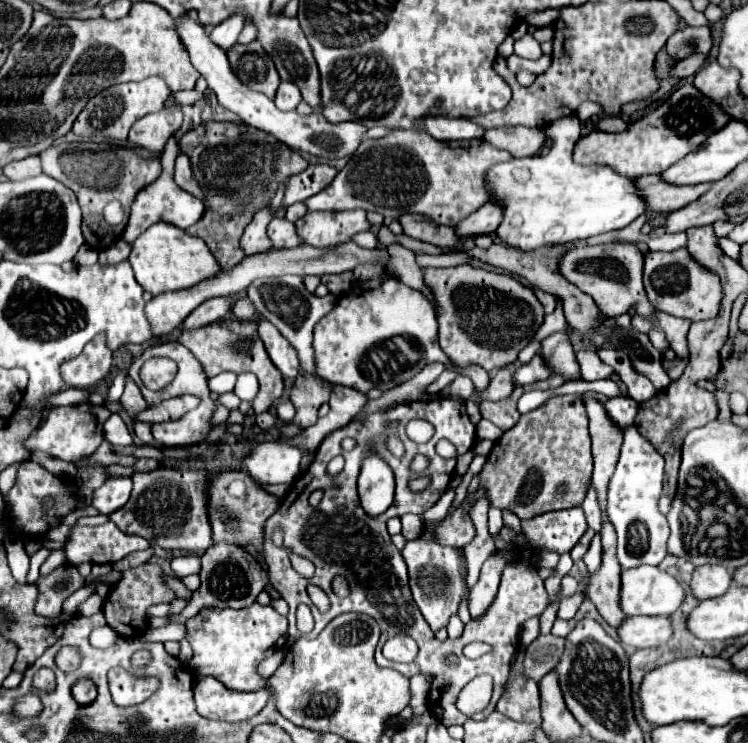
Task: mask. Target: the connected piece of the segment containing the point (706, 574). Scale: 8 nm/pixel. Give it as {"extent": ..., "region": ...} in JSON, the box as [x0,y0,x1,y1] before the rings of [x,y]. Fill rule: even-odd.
{"extent":[690,565,732,601],"region":[[[702,565],[696,567],[690,579],[690,591],[692,595],[702,601],[702,599],[712,599],[720,597],[728,591],[732,583],[732,573],[722,567],[722,565]]]}

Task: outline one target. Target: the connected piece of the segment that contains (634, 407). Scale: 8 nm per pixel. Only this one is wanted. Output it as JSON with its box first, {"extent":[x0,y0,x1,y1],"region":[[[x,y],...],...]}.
{"extent":[606,397,638,429],"region":[[[614,397],[614,399],[608,399],[606,403],[606,411],[610,415],[610,419],[620,425],[622,429],[630,423],[634,423],[634,417],[636,417],[636,411],[638,411],[638,403],[630,397]]]}

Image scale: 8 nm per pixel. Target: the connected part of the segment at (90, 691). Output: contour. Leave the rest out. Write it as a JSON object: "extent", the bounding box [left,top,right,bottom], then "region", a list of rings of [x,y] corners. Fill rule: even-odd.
{"extent":[72,677,97,705],"region":[[[83,677],[72,687],[74,698],[80,705],[88,705],[96,698],[97,691],[92,679]]]}

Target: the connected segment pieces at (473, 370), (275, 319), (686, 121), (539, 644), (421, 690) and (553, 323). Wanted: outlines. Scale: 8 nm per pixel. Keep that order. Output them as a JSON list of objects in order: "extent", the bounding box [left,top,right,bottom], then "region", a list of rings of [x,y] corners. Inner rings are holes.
[{"extent":[456,365,490,389],"region":[[[470,365],[470,369],[456,369],[460,375],[466,375],[474,381],[476,389],[484,389],[490,383],[490,375],[486,373],[486,369],[478,369],[478,365]]]},{"extent":[246,275,336,375],"region":[[[286,275],[286,277],[280,277],[280,279],[270,279],[268,277],[262,283],[254,281],[254,285],[250,285],[250,289],[246,289],[246,295],[254,303],[256,311],[264,319],[268,319],[290,341],[290,345],[298,351],[302,371],[306,371],[310,375],[316,375],[312,371],[314,369],[312,329],[318,323],[318,319],[322,319],[326,313],[330,313],[330,309],[336,303],[336,295],[328,293],[326,297],[316,297],[316,295],[308,293],[304,283],[302,283],[302,277],[298,277],[298,275]]]},{"extent":[574,83,726,179],"region":[[[684,83],[654,111],[630,123],[626,131],[592,131],[586,137],[580,137],[574,147],[574,161],[580,165],[610,165],[616,173],[630,179],[660,175],[686,153],[692,153],[710,133],[722,129],[726,123],[726,113],[714,101],[704,97],[692,83]]]},{"extent":[522,635,564,679],"region":[[[554,635],[536,637],[526,649],[522,673],[528,679],[542,679],[558,665],[562,649],[564,649],[562,637],[554,637]]]},{"extent":[410,675,428,719],"region":[[[420,675],[420,677],[412,677],[410,679],[410,689],[412,689],[412,719],[418,719],[426,709],[428,709],[428,681]]]},{"extent":[534,297,568,341],"region":[[[556,297],[556,301],[558,301],[558,311],[546,315],[546,319],[544,319],[544,323],[540,325],[538,335],[534,337],[534,341],[542,341],[542,339],[546,339],[546,337],[550,337],[550,335],[554,335],[554,333],[560,333],[560,331],[566,331],[566,329],[568,329],[568,323],[566,323],[566,321],[556,321],[556,317],[562,317],[562,315],[564,315],[562,301],[560,301],[558,297]]]}]

